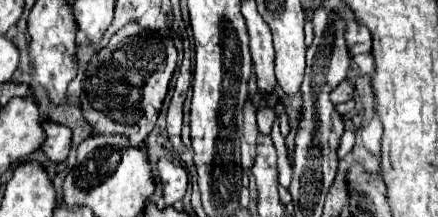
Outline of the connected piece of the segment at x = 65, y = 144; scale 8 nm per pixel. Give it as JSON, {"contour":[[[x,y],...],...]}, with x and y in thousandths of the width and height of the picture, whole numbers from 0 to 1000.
{"contour":[[[100,562],[100,599],[105,599],[105,654],[96,682],[105,719],[123,747],[151,737],[164,664],[164,599],[128,562]]]}

